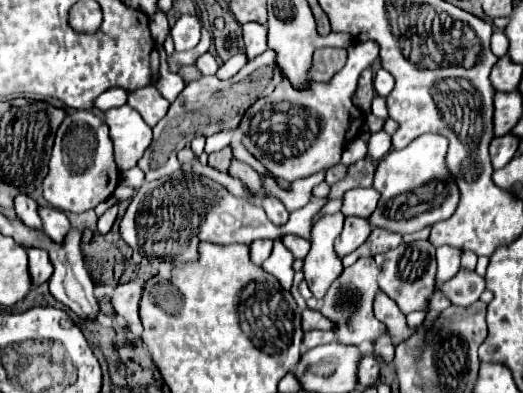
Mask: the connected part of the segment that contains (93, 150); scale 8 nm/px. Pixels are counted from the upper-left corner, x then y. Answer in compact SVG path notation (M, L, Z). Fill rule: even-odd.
M71 111L57 129L49 173L43 181L43 197L61 211L85 213L109 199L119 183L119 169L113 157L109 127L95 111Z

